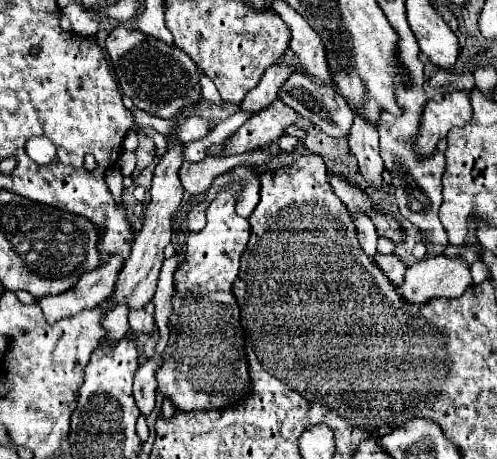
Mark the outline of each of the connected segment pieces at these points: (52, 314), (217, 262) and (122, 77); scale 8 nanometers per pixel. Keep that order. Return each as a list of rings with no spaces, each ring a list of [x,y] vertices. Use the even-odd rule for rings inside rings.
[[[110,255],[106,261],[100,261],[100,265],[94,271],[82,275],[78,287],[74,287],[72,291],[42,297],[38,305],[42,307],[44,317],[50,319],[50,323],[54,323],[62,317],[70,317],[84,309],[102,305],[110,299],[114,283],[118,279],[118,271],[122,271],[122,267],[124,259],[120,255]]]
[[[232,183],[222,193],[218,193],[218,197],[212,201],[212,205],[206,211],[208,217],[206,227],[200,232],[190,233],[186,261],[174,273],[176,295],[172,299],[174,311],[170,317],[170,341],[164,351],[164,359],[156,373],[156,379],[162,395],[170,397],[178,411],[206,411],[206,407],[216,409],[216,407],[234,405],[246,393],[250,383],[242,325],[240,325],[240,309],[232,293],[232,283],[238,275],[238,261],[250,237],[248,221],[238,217],[234,211],[238,193],[240,193],[240,185],[236,183]]]
[[[118,25],[106,37],[106,51],[112,59],[120,91],[128,95],[140,111],[160,119],[172,119],[182,111],[182,107],[196,107],[200,103],[202,89],[198,69],[182,49],[144,35],[138,29]]]

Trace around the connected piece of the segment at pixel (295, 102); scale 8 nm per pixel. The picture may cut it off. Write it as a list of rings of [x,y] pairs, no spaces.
[[[292,75],[280,87],[278,97],[280,97],[282,103],[292,107],[300,117],[304,117],[304,119],[312,121],[314,125],[318,125],[326,135],[330,135],[330,137],[348,137],[350,123],[354,119],[354,111],[350,109],[346,99],[342,99],[342,95],[338,95],[338,91],[332,85],[314,83],[308,75]]]

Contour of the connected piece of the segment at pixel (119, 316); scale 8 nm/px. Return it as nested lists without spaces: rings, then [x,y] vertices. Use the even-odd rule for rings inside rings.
[[[118,305],[118,307],[108,311],[108,315],[102,321],[104,329],[108,331],[104,341],[118,341],[118,339],[126,337],[128,329],[130,329],[130,325],[128,325],[128,311],[130,309],[126,305]]]

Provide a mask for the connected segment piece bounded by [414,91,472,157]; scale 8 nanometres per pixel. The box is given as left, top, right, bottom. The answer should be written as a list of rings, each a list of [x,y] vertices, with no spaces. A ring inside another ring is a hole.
[[[456,91],[446,95],[442,101],[428,101],[420,133],[414,139],[416,151],[422,157],[428,157],[436,151],[438,139],[446,137],[450,129],[464,127],[472,119],[472,107],[470,107],[470,93],[468,91]]]

